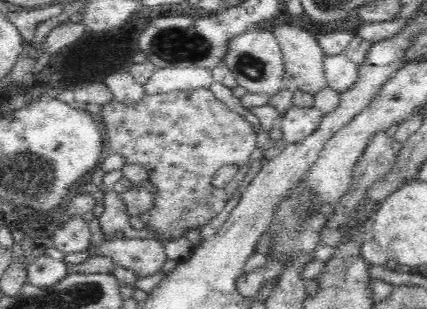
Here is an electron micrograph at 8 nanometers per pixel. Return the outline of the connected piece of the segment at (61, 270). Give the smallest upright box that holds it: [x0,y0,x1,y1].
[27,254,69,287]

